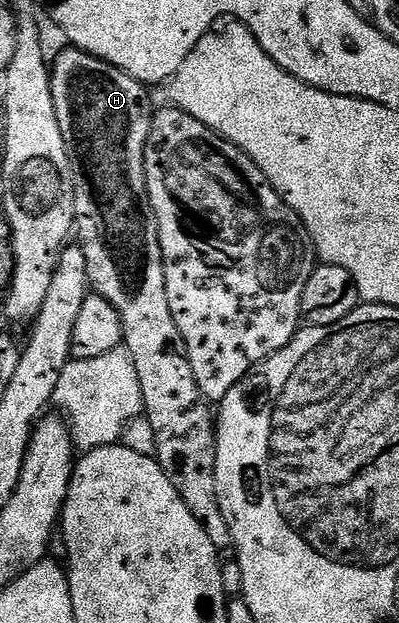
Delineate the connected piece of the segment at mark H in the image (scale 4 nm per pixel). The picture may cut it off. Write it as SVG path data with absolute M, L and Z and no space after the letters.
M67 47L51 62L52 98L62 127L64 142L72 160L74 199L76 200L75 236L86 255L88 284L99 296L105 297L118 311L124 324L123 348L134 359L138 383L142 387L143 416L154 427L156 461L166 471L166 479L174 483L174 491L182 495L182 503L190 507L190 515L202 523L210 543L221 551L232 549L230 527L222 515L216 486L216 427L209 402L201 397L190 359L184 350L184 340L170 315L166 299L166 275L160 246L160 232L146 187L146 143L150 135L154 105L150 93L126 71L106 63L75 47Z

